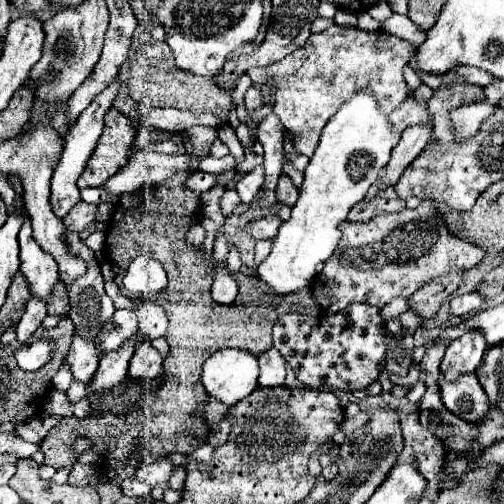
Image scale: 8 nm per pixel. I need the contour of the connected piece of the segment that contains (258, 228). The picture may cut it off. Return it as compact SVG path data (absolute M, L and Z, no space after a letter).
M264 216L264 218L256 220L254 224L250 224L248 232L256 240L272 240L278 234L280 226L282 226L282 218L280 216Z

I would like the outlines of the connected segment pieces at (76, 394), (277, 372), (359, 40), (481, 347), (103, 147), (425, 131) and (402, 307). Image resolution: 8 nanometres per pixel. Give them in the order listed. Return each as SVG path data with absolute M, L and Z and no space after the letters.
M74 382L74 384L68 388L66 396L68 396L70 402L80 402L82 398L86 398L86 386L80 384L80 382Z
M270 348L264 354L260 354L258 362L260 362L260 380L258 380L260 386L284 384L286 362L284 362L284 356L276 348Z
M330 26L322 32L310 34L304 46L296 48L280 62L274 62L272 66L256 66L246 74L252 82L274 78L276 92L272 112L276 112L284 128L294 134L294 150L312 158L322 128L354 92L362 88L376 92L384 114L390 114L408 96L402 68L414 52L416 48L412 44L400 38L390 38L382 30L364 32L358 28Z
M470 330L462 338L456 338L456 342L450 342L440 366L444 378L454 380L458 374L474 372L482 362L486 350L488 342L484 342L484 336L476 334L476 330Z
M114 108L108 110L104 132L82 176L78 178L78 188L88 188L88 186L98 188L110 176L120 172L120 168L128 164L128 154L134 144L134 138L136 138L136 132L130 124L130 118L122 116Z
M428 116L428 122L424 126L410 126L408 130L402 132L400 142L392 150L392 158L390 158L388 166L384 168L382 190L388 186L394 186L400 180L406 166L424 150L424 146L428 144L428 138L432 134L432 122L434 122L434 118Z
M394 298L392 302L388 302L380 312L382 312L382 318L390 318L390 316L400 316L402 312L408 310L408 298Z

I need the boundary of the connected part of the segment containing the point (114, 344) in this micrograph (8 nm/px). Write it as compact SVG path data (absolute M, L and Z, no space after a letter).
M116 310L114 316L102 326L102 332L98 334L98 344L104 352L120 348L138 326L136 310Z

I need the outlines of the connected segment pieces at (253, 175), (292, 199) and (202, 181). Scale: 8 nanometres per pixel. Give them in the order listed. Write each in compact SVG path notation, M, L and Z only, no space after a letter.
M256 166L252 172L248 172L236 186L236 192L244 204L250 204L254 196L260 192L260 186L264 184L264 168Z
M282 174L282 176L280 176L276 196L278 196L278 200L280 200L280 202L284 202L284 204L288 204L288 206L294 206L294 204L296 204L298 188L294 186L294 182L290 180L290 176L288 176L288 174Z
M196 170L188 180L186 180L186 186L194 192L206 192L210 190L212 186L216 186L216 174L208 174L208 172L202 172L202 170Z

